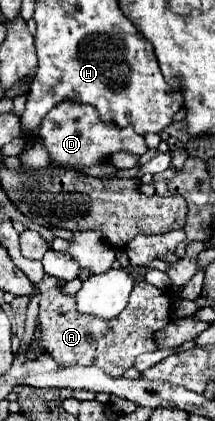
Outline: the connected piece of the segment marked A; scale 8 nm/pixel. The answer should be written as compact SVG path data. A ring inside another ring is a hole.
M138 281L132 289L126 309L118 317L102 321L90 315L80 315L74 307L74 297L64 295L58 287L54 287L44 291L40 299L38 321L42 325L42 345L59 366L96 365L104 369L110 377L118 379L128 367L132 367L134 359L140 353L156 349L156 345L152 343L152 335L160 327L164 327L164 323L170 321L168 309L170 309L168 291Z

